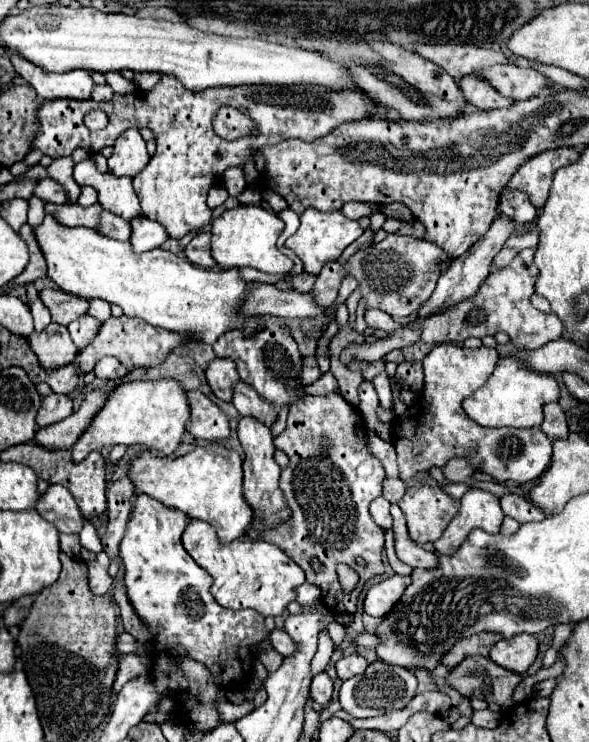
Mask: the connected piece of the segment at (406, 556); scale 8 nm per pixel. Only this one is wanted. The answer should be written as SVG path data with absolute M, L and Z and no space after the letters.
M392 504L390 512L393 518L392 530L395 534L395 550L401 562L413 566L413 568L435 568L437 566L437 556L435 552L425 552L423 546L417 546L409 538L406 518L397 504Z

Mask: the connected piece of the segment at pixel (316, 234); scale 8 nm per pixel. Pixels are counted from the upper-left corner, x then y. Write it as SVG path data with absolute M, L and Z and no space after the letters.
M307 208L301 214L299 230L293 236L287 238L285 246L289 250L293 250L303 260L305 272L319 274L323 264L327 264L331 260L337 260L343 254L343 250L349 244L353 244L361 234L363 234L363 228L359 226L359 222L345 218L339 210L335 210L335 212L321 212L321 210L315 210L315 208Z

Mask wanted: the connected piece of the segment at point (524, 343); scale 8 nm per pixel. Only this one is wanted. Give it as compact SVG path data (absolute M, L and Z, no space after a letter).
M535 248L521 250L509 266L497 270L495 274L489 274L485 284L479 288L479 292L473 298L461 302L459 306L455 306L443 314L435 314L435 316L415 320L409 324L399 324L381 310L367 310L365 322L371 328L385 330L387 334L395 332L399 328L419 328L421 342L427 342L427 344L463 342L471 336L483 338L483 336L493 336L497 332L505 332L505 334L509 334L515 348L521 348L521 350L523 348L539 348L543 342L561 338L563 324L553 312L541 314L531 306L530 298L535 292L535 280L539 278L533 256L535 256Z

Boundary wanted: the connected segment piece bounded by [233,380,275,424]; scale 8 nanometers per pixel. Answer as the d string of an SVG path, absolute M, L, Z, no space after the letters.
M239 380L233 388L233 406L239 410L241 416L257 416L265 424L275 422L271 404L261 400L249 384L243 384L243 380Z

